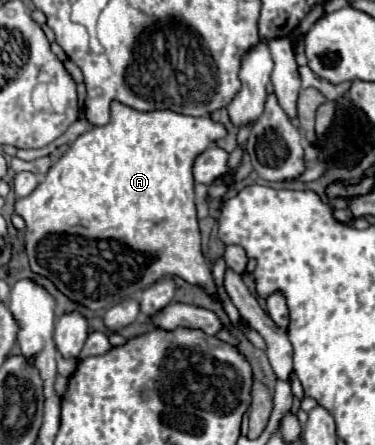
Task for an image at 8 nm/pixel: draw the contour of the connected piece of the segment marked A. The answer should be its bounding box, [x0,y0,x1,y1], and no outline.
[16,101,226,309]

